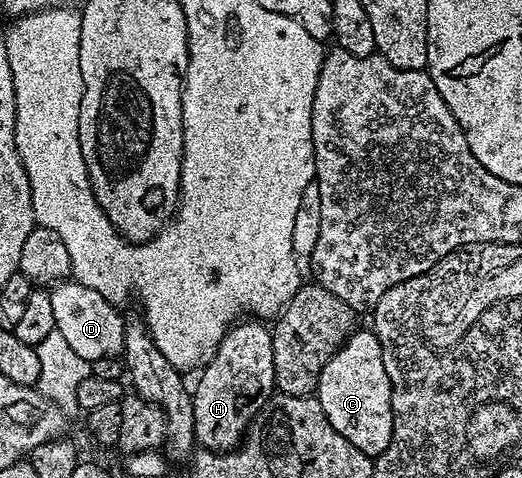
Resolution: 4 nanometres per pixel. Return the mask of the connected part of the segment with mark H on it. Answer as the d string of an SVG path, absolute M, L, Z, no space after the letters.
M257 318L235 323L218 343L216 354L201 369L199 376L202 377L192 388L194 439L205 451L233 452L242 443L254 417L275 395L270 333L271 329Z

